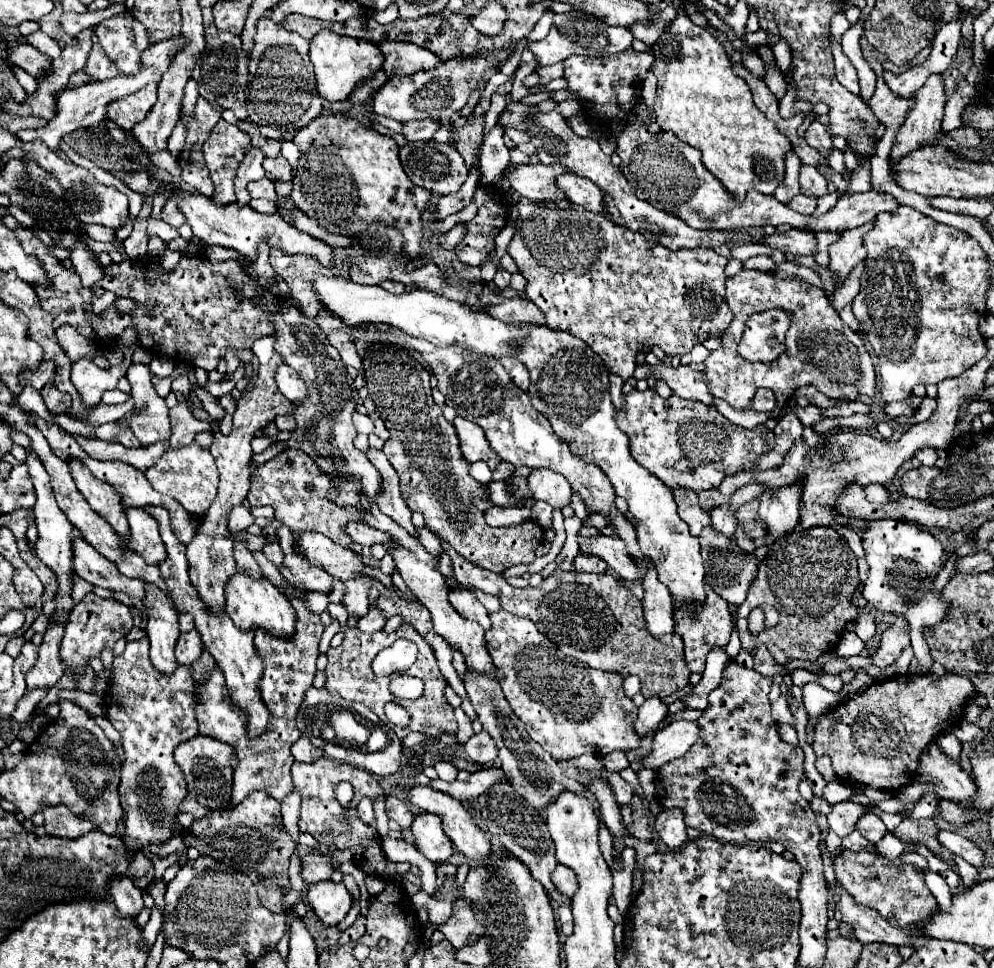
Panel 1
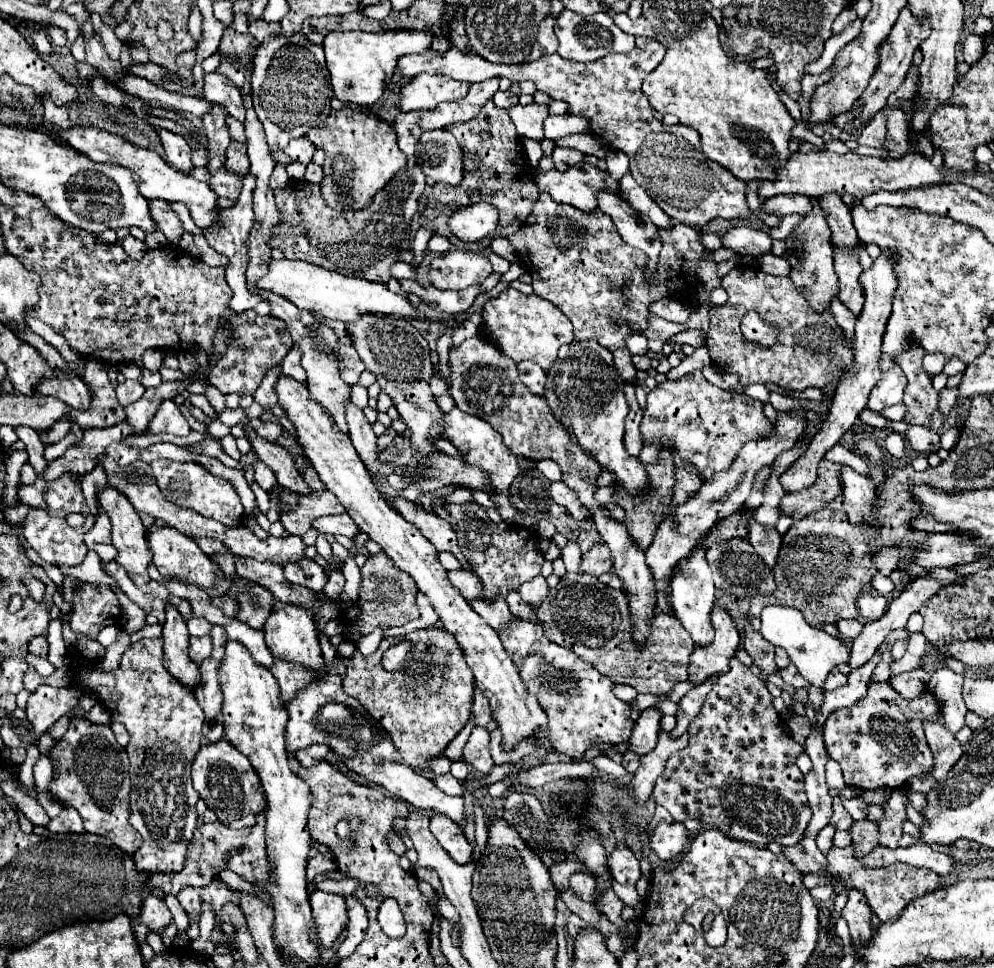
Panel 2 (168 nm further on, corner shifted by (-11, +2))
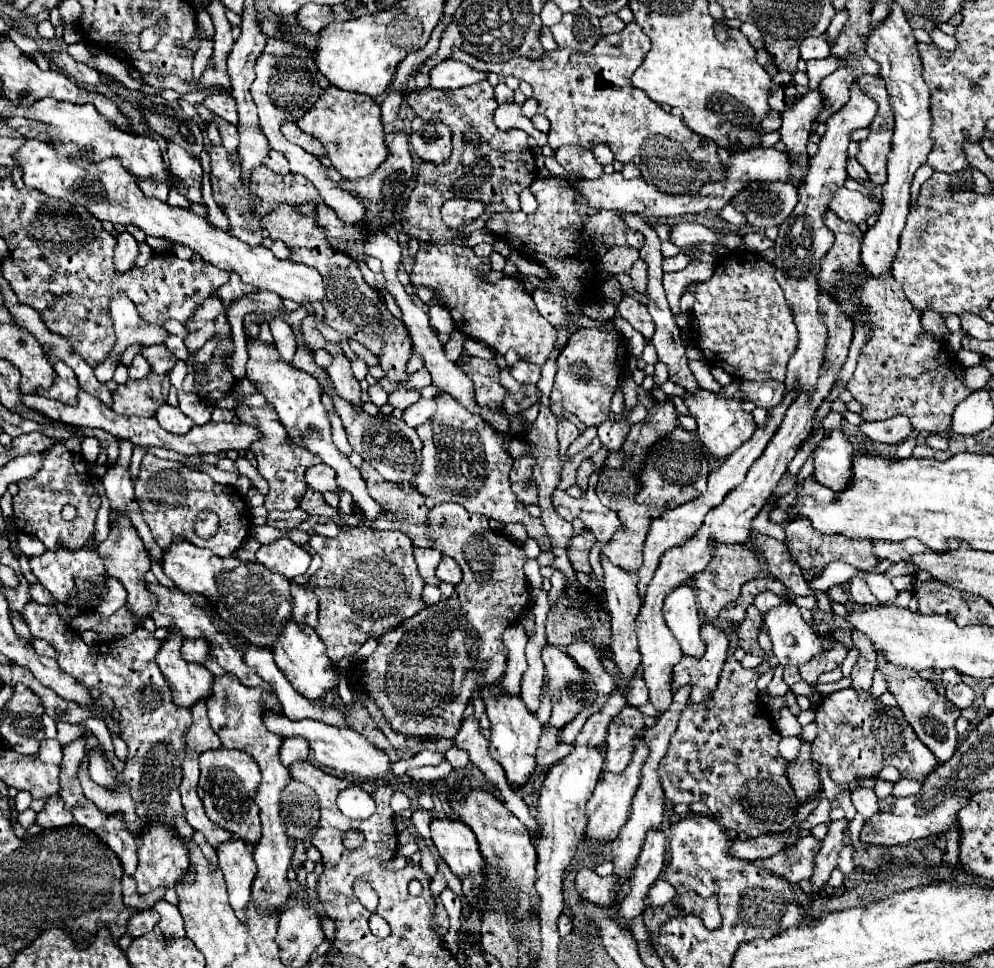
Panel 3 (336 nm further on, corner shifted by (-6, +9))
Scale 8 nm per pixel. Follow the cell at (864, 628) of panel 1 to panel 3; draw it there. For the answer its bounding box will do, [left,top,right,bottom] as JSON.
[849,576,877,606]

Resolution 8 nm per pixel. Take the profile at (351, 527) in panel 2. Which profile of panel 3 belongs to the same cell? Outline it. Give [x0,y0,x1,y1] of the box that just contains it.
[267,508,309,530]

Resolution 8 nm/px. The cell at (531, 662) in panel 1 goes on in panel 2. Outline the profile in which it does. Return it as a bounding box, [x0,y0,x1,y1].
[499,619,634,757]

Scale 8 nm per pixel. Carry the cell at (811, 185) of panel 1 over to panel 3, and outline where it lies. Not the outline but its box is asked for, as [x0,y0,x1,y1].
[819,210,973,436]

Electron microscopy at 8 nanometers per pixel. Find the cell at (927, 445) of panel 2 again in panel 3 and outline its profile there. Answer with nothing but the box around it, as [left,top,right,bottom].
[859,416,913,444]

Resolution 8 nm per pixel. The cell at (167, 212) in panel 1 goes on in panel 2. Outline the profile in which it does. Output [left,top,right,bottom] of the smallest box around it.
[150,199,184,243]

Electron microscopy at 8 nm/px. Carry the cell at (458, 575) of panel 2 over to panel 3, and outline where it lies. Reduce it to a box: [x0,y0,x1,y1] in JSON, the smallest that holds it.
[437,556,463,584]

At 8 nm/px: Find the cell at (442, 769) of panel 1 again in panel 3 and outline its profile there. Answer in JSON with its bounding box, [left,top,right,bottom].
[445,748,469,770]

